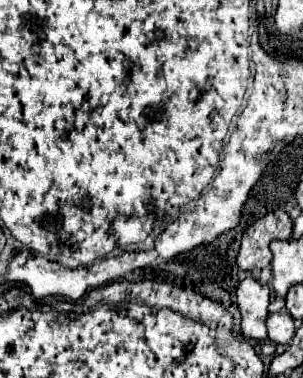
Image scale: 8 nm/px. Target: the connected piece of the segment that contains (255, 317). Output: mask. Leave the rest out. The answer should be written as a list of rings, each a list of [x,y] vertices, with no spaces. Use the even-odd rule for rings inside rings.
[[[254,279],[240,281],[236,289],[236,303],[242,315],[240,333],[242,337],[262,341],[268,337],[266,319],[268,319],[268,303],[270,303],[270,289]]]

